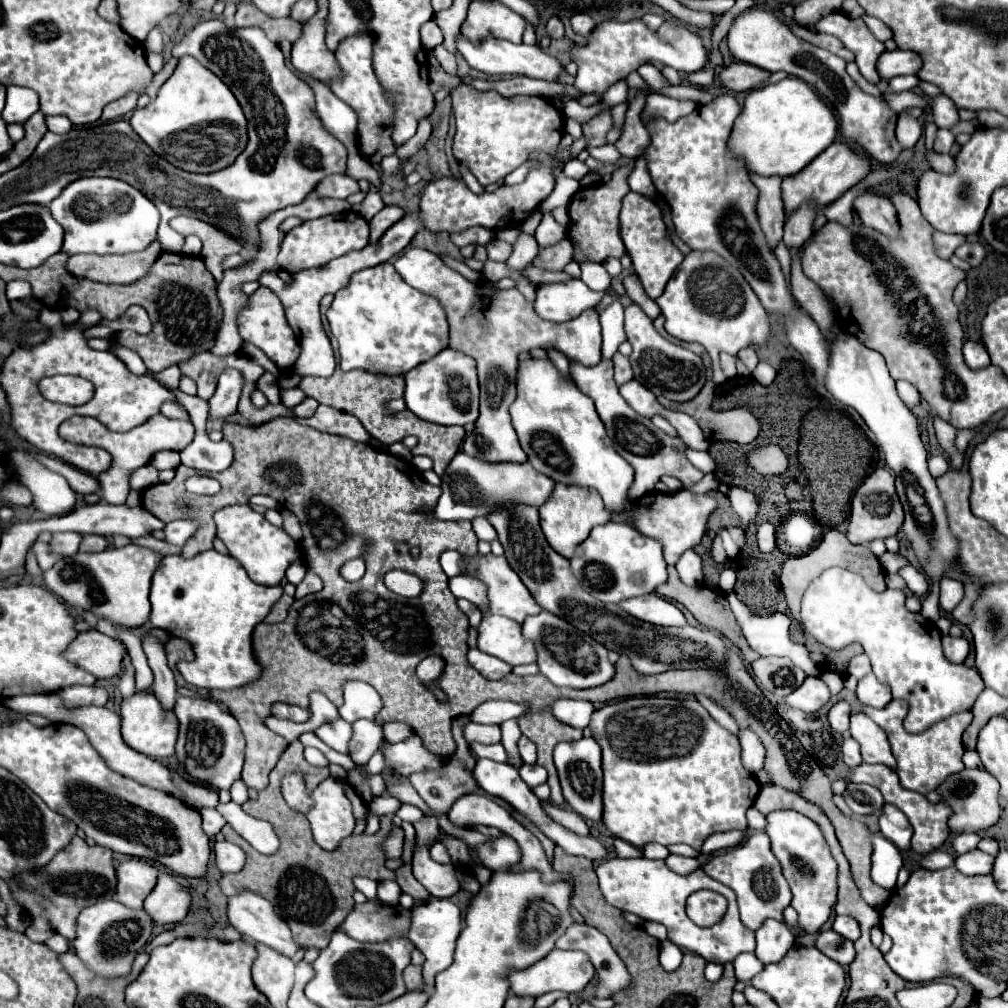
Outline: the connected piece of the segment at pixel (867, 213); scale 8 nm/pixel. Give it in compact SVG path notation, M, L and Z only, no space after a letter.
M866 192L862 198L854 202L854 210L860 214L860 220L864 222L864 226L888 238L900 238L898 214L888 198Z

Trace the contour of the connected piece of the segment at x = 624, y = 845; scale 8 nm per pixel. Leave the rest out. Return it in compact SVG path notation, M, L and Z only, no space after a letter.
M614 838L614 848L616 848L616 856L618 858L636 858L636 856L642 856L642 852L636 846L632 846L632 844L628 844L628 842L620 840L620 838Z

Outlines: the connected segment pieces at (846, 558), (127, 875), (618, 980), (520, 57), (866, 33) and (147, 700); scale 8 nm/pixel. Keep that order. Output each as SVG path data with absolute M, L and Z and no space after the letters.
M836 528L828 530L822 538L822 542L808 554L802 554L802 556L794 556L794 558L788 558L782 566L782 576L780 576L780 584L782 584L782 590L786 594L786 600L788 600L788 608L790 612L794 614L794 618L800 614L800 600L804 596L804 590L808 588L808 584L820 576L824 570L828 568L834 568L834 566L840 566L840 568L848 568L860 576L864 576L866 584L872 586L876 592L884 592L886 590L886 572L882 568L882 564L878 562L878 558L870 552L868 544L852 544L842 532L838 532Z
M128 858L120 862L116 872L118 872L118 902L128 904L130 908L142 908L148 892L152 892L158 882L160 864L152 864L152 860L148 858Z
M574 924L556 942L556 948L582 950L590 956L598 978L598 986L596 986L598 998L610 998L612 992L618 992L630 986L630 974L624 962L612 950L608 936L604 936L596 928L588 924Z
M458 34L456 36L456 48L474 70L480 70L486 74L522 74L522 76L530 76L530 78L556 82L558 74L564 72L560 62L554 56L546 54L540 46L512 44L508 40L500 40L500 38L492 38L492 36L486 36L480 44L474 44L464 34Z
M832 12L816 22L818 30L824 34L832 34L842 40L842 44L856 54L856 64L860 74L872 82L880 82L880 74L876 70L878 56L886 50L882 42L878 42L862 18L848 18L842 12Z
M134 692L122 700L122 736L128 746L152 758L168 758L174 754L178 740L178 718L174 710L162 708L154 692Z

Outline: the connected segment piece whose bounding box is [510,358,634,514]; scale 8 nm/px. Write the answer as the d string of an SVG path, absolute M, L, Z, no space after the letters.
M526 360L520 362L518 368L518 398L510 406L510 416L514 430L520 438L520 446L528 454L528 462L542 474L550 476L554 482L562 484L576 484L584 488L594 488L600 498L604 500L604 506L608 512L624 512L628 506L628 490L634 482L634 468L612 448L612 442L608 440L608 434L604 430L604 424L588 396L584 396L576 384L570 380L564 380L560 372L554 368L550 360Z

